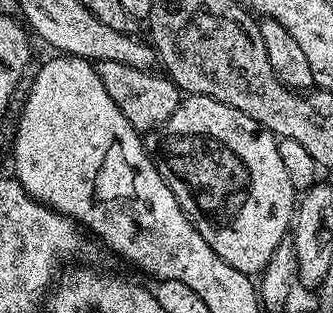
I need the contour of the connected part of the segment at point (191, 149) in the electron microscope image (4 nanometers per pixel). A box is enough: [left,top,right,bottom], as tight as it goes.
[157,95,297,277]

